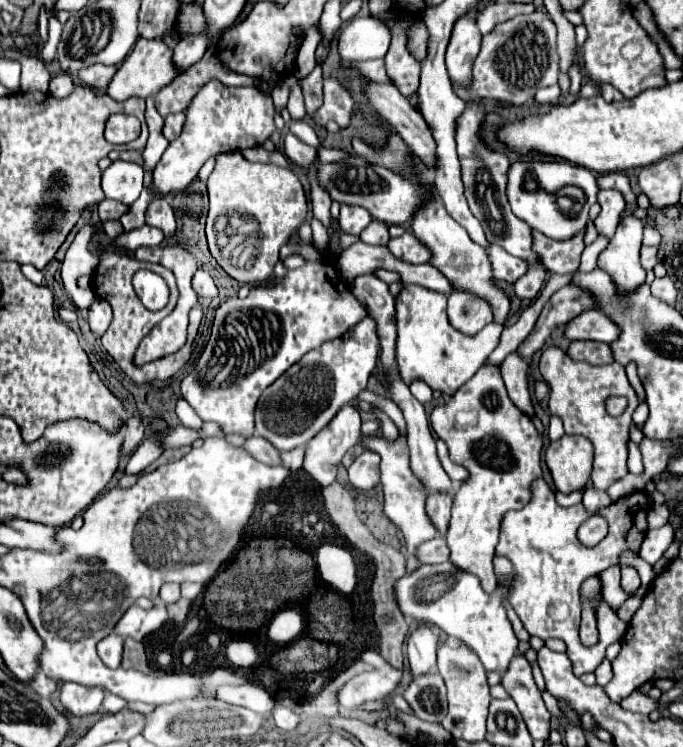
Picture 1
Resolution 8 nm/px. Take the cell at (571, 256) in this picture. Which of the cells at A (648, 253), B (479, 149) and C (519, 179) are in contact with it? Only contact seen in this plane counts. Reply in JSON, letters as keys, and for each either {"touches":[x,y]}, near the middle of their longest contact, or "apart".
{"A":"apart","B":{"touches":[538,254]},"C":{"touches":[554,238]}}

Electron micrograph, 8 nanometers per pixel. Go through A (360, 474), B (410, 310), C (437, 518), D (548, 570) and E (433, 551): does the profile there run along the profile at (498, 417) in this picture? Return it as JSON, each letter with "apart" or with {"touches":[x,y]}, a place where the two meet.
{"A":"apart","B":{"touches":[465,382]},"C":{"touches":[450,517]},"D":{"touches":[513,509]},"E":{"touches":[448,547]}}

